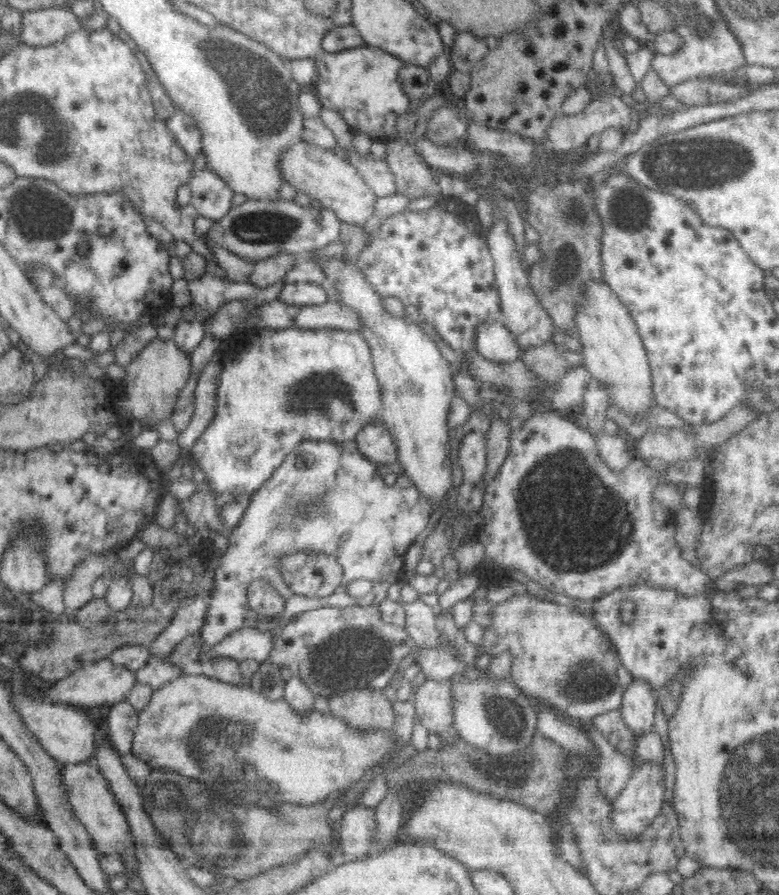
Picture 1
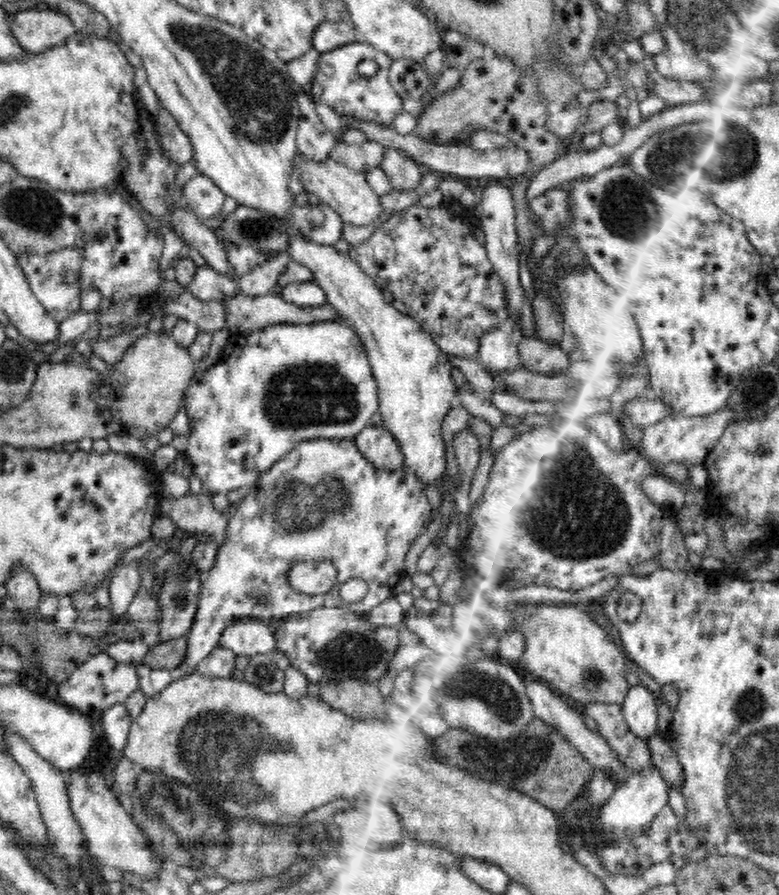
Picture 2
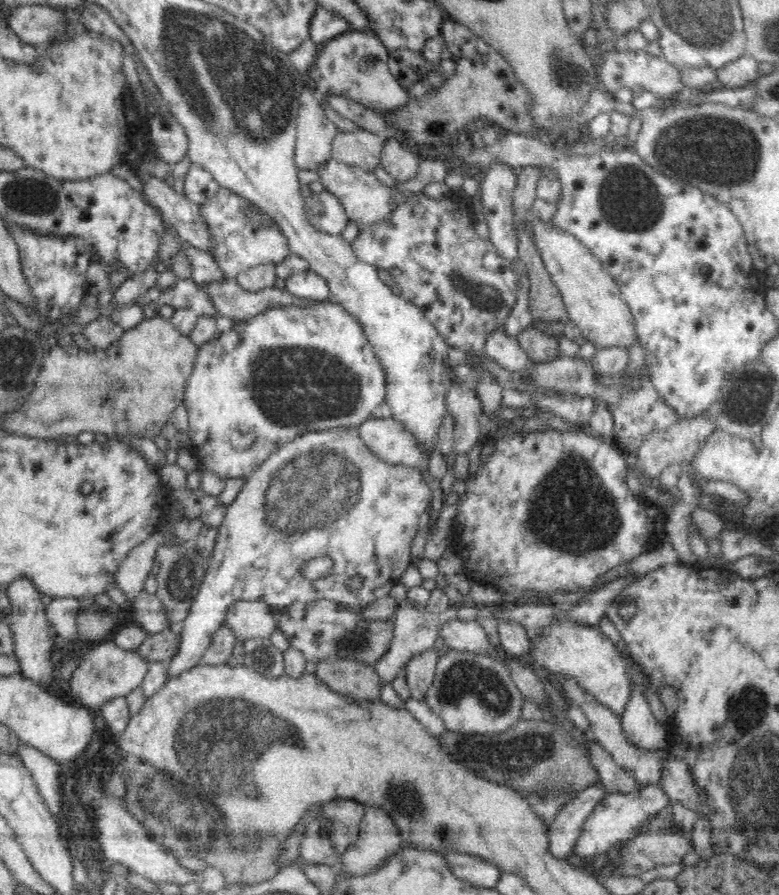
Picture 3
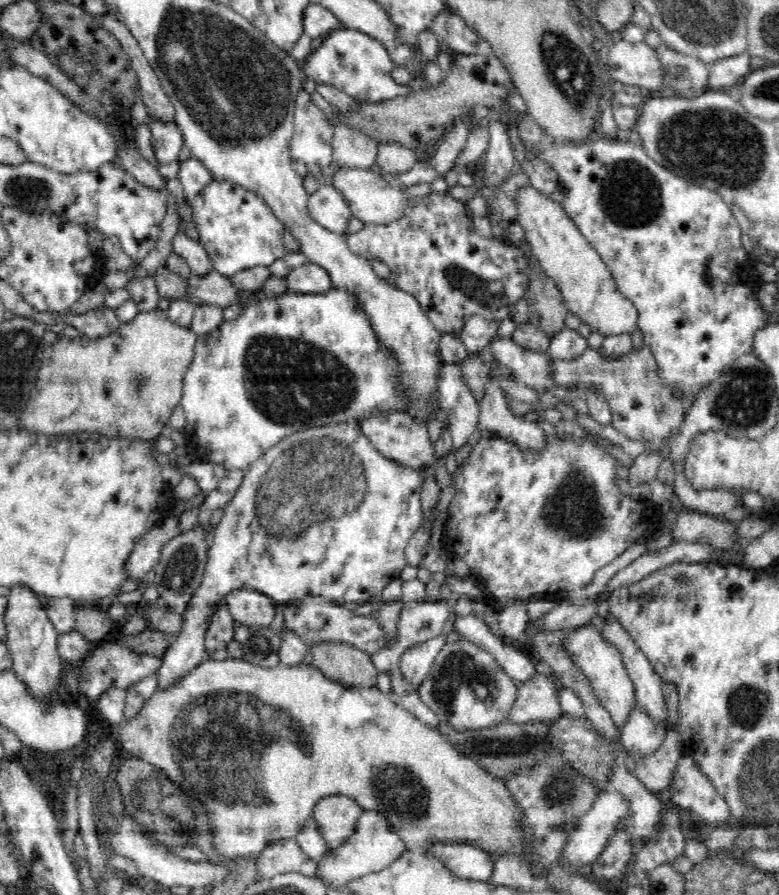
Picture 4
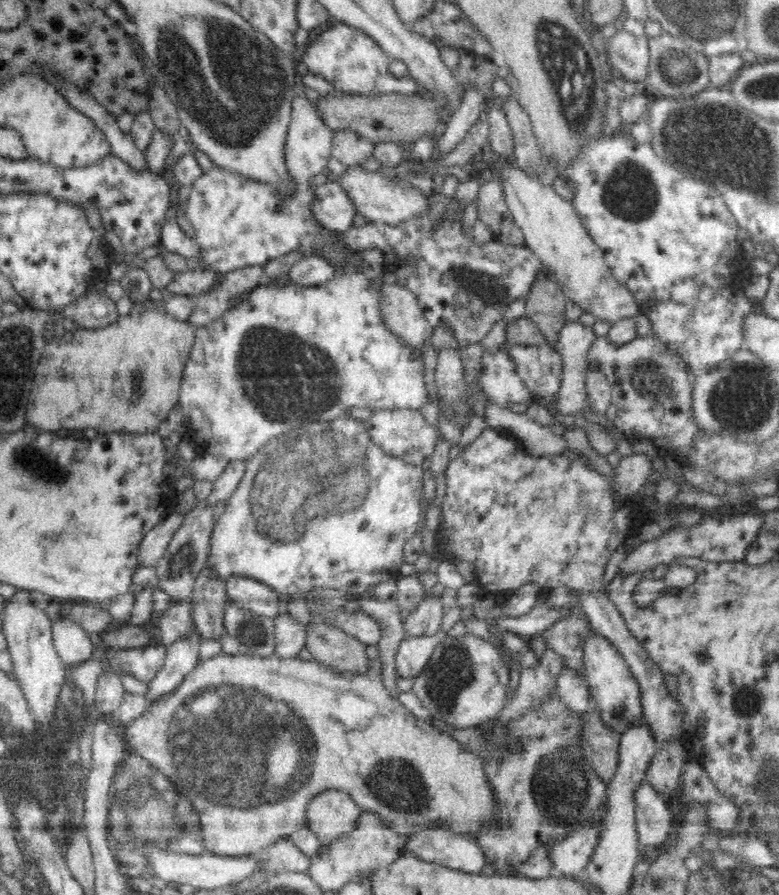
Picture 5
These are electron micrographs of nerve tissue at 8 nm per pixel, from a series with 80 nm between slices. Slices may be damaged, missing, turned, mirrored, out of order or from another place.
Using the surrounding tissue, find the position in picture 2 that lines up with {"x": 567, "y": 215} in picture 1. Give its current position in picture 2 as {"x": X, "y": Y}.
{"x": 565, "y": 220}

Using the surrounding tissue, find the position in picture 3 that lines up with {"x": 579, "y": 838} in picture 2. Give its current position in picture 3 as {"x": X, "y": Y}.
{"x": 577, "y": 843}

